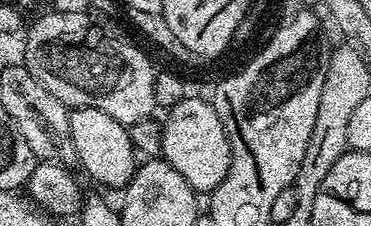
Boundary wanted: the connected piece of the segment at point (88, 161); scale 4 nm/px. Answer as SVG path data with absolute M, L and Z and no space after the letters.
M93 107L71 109L69 131L73 135L75 160L99 185L108 185L111 189L122 191L133 179L137 168L137 152L130 141L128 126L121 124L113 115L97 111Z

